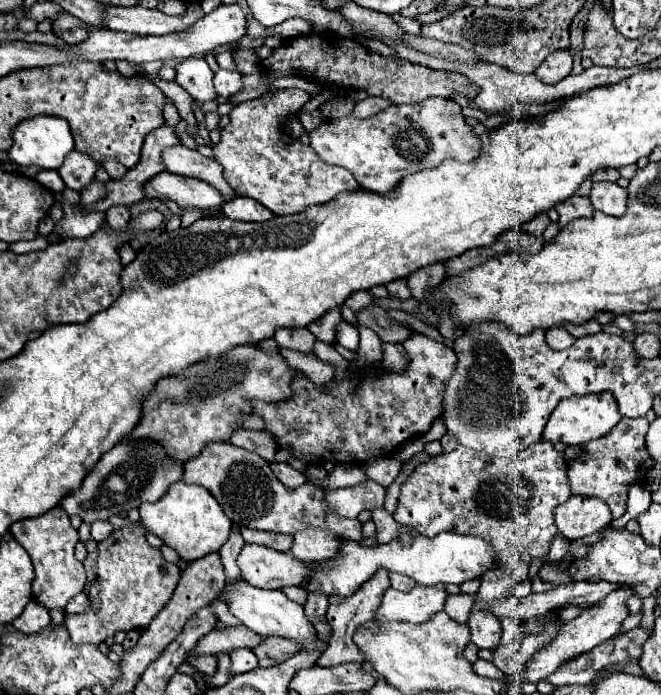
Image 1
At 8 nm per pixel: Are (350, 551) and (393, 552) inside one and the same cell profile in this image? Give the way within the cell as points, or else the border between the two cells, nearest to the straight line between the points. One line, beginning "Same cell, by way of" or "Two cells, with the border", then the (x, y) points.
Same cell, by way of (371, 559)

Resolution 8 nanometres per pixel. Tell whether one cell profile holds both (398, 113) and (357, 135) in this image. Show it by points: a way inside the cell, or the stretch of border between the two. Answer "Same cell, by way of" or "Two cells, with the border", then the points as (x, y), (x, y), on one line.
Same cell, by way of (359, 133)

